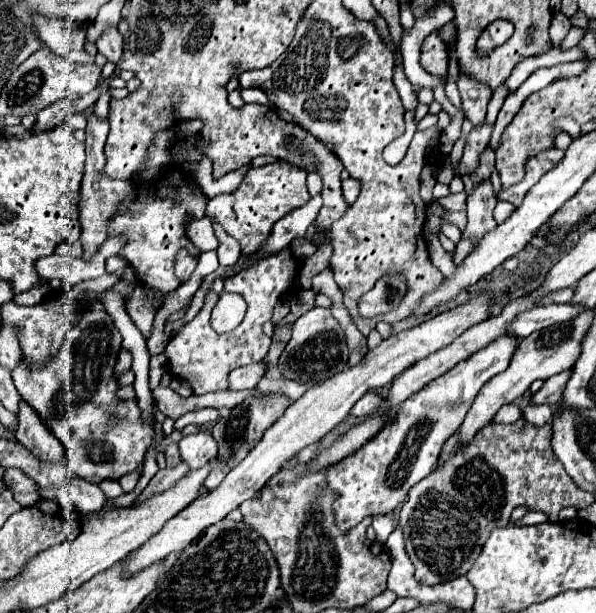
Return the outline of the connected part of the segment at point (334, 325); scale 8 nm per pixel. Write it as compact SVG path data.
M313 307L293 323L293 335L279 357L277 371L283 379L291 379L291 381L301 381L301 383L325 381L347 367L347 357L349 357L349 349L345 343L345 335L339 323L333 319L331 311Z

